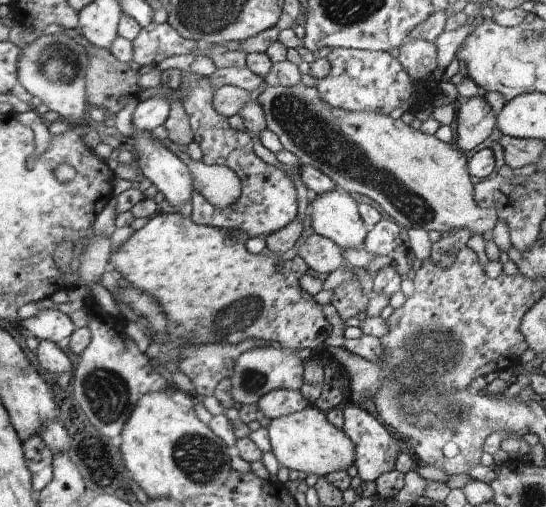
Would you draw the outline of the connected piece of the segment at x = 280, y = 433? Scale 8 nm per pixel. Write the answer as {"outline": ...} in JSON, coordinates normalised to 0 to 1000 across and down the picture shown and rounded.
{"outline":[[[564,799],[553,811],[502,824],[489,844],[496,870],[496,892],[513,917],[531,927],[542,925],[557,933],[579,933],[597,941],[619,927],[636,927],[652,909],[652,878],[630,854],[628,844],[597,830],[597,819],[579,799]]]}

